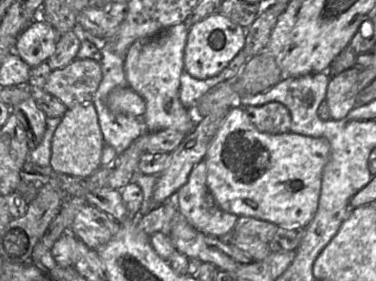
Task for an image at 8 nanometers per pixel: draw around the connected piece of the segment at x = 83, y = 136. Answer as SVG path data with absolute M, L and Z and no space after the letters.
M76 105L67 109L53 135L49 166L59 173L88 178L100 167L103 146L103 136L94 105Z

